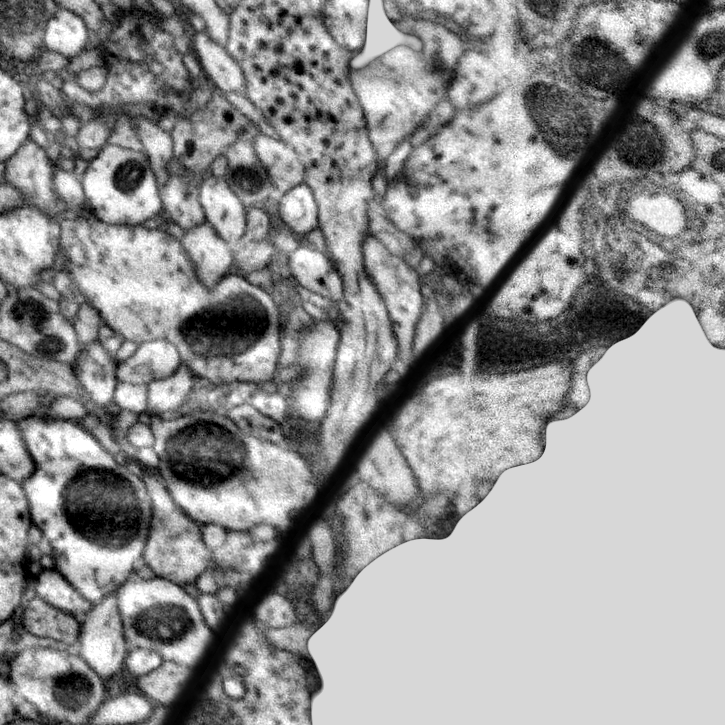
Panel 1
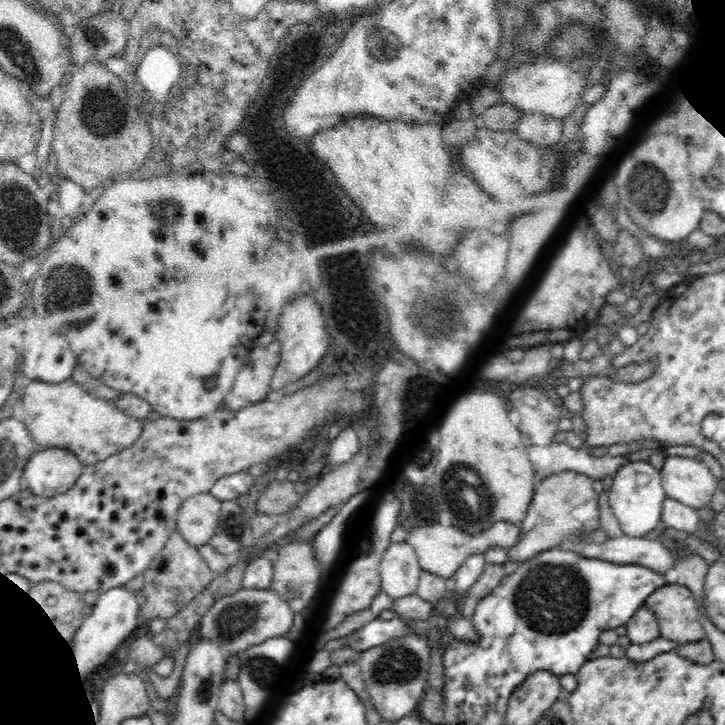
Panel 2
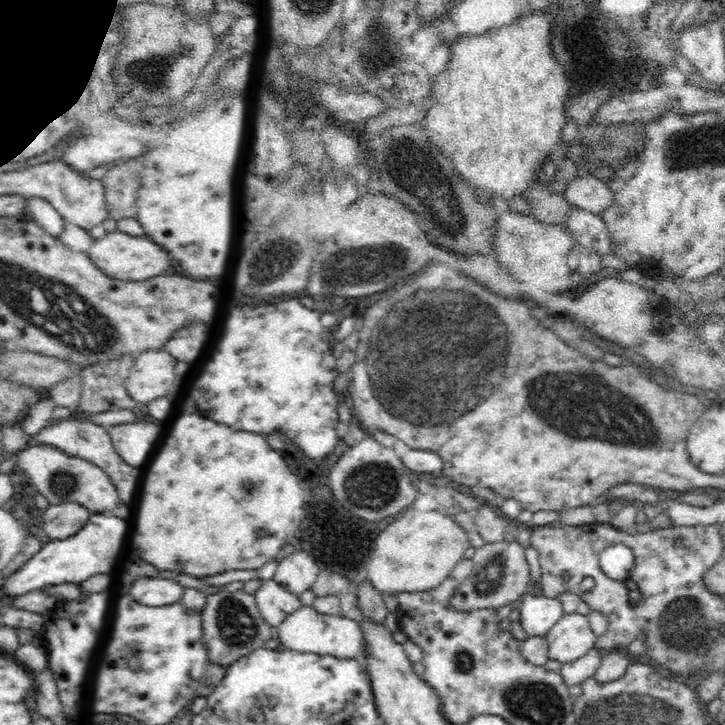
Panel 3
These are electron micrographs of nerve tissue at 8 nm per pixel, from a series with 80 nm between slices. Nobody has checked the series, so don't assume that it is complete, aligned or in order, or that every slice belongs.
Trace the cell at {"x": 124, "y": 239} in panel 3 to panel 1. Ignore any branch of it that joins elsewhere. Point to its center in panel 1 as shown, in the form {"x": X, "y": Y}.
{"x": 349, "y": 14}

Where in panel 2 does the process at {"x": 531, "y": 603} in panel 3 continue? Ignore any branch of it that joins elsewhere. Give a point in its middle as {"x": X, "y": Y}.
{"x": 636, "y": 498}

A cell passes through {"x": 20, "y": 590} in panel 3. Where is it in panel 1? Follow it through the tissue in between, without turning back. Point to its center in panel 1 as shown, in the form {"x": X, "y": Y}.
{"x": 121, "y": 187}

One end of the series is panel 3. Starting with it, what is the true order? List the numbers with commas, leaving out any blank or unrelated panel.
3, 2, 1

